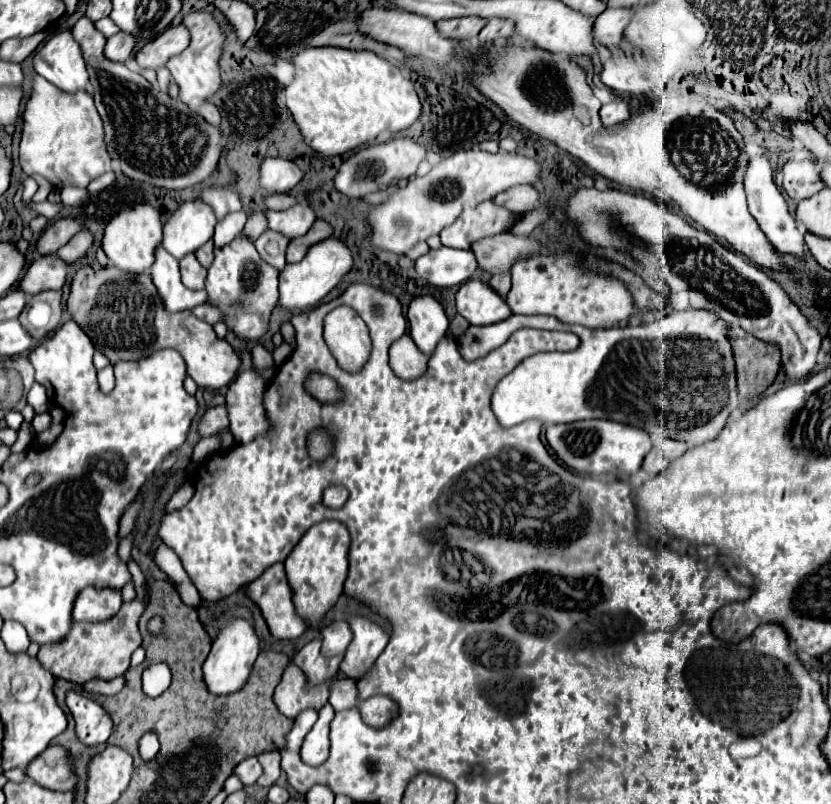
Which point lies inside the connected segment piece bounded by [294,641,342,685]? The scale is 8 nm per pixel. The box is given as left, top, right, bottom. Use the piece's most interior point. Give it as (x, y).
(318, 669)

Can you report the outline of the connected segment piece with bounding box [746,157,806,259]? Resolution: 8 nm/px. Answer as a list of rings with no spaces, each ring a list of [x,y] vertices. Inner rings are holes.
[[[750,157],[748,163],[748,175],[746,175],[746,197],[748,197],[748,209],[754,219],[760,221],[760,229],[766,233],[770,243],[786,255],[794,255],[796,259],[804,259],[806,253],[806,243],[804,235],[798,231],[794,217],[790,217],[788,205],[784,201],[784,195],[778,191],[774,177],[772,177],[772,167],[768,159],[764,157]]]

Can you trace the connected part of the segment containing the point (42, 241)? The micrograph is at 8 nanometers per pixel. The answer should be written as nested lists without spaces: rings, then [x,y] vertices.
[[[72,219],[54,221],[52,225],[48,225],[48,229],[36,241],[36,251],[40,255],[52,255],[64,243],[68,243],[68,239],[72,239],[72,235],[76,235],[80,229],[82,229],[80,223],[78,221],[72,221]]]

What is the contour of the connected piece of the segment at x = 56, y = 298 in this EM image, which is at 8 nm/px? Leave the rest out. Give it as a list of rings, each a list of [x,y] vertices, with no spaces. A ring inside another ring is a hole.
[[[42,291],[30,297],[30,303],[24,308],[18,321],[34,337],[34,341],[42,341],[48,333],[52,333],[62,319],[64,303],[60,291]]]

